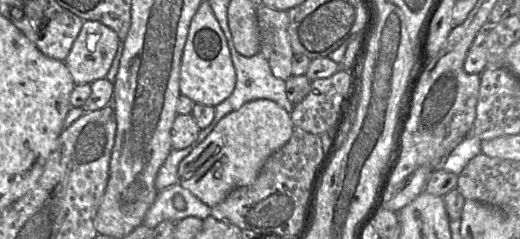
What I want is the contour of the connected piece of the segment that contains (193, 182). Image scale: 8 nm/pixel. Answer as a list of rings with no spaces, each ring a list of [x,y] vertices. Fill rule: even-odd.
[[[268,99],[250,101],[225,116],[208,137],[180,162],[179,185],[213,208],[224,201],[233,190],[253,185],[267,159],[288,142],[293,130],[290,114],[276,102]]]

